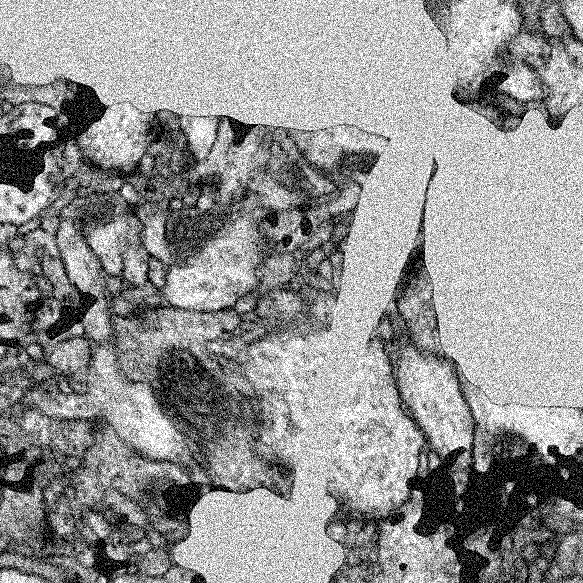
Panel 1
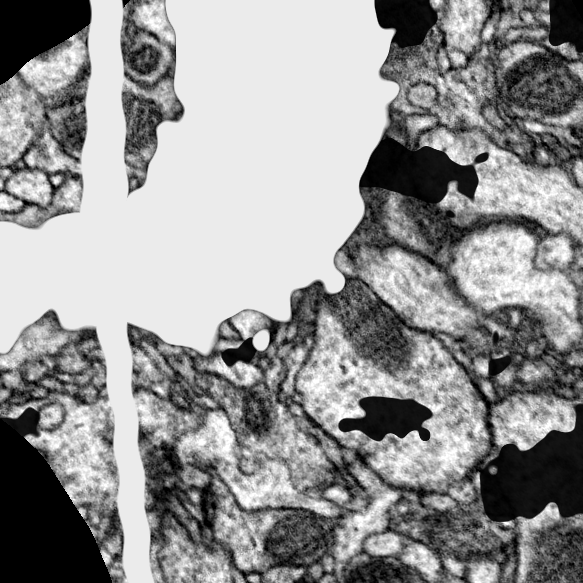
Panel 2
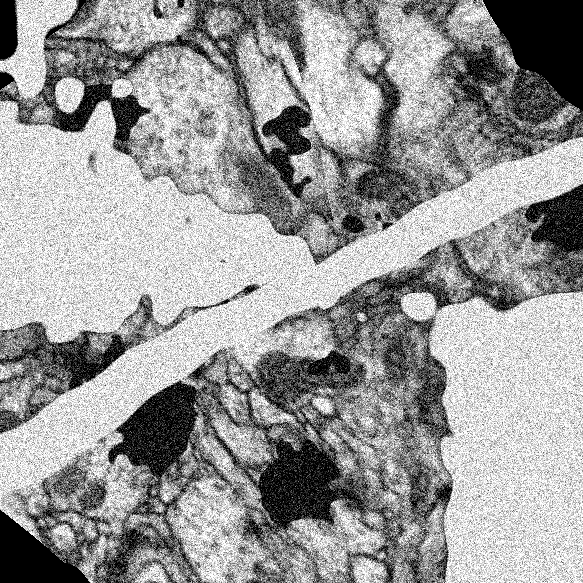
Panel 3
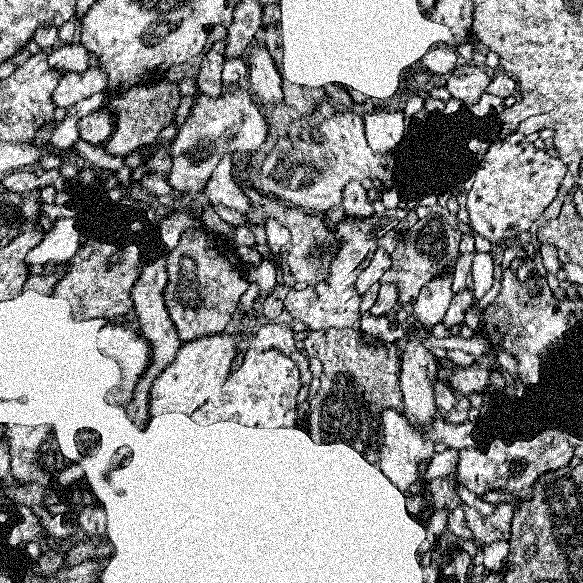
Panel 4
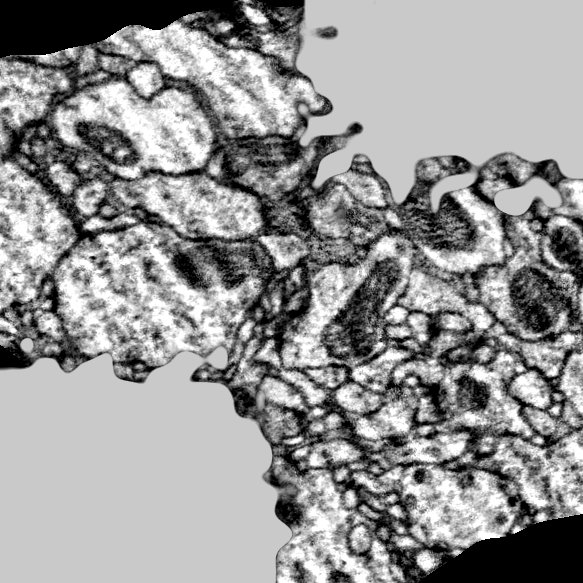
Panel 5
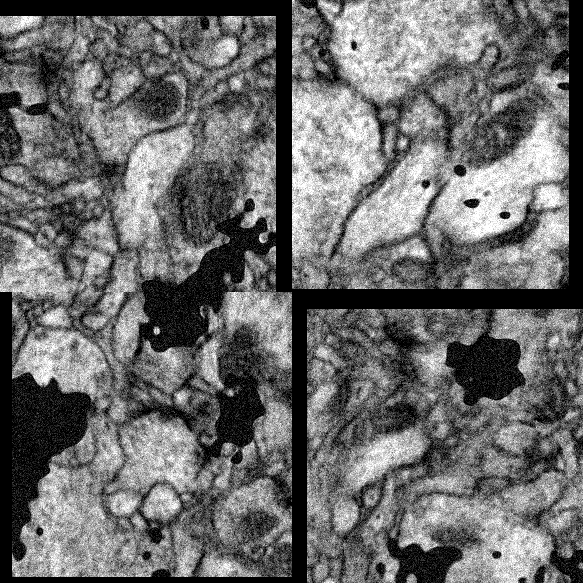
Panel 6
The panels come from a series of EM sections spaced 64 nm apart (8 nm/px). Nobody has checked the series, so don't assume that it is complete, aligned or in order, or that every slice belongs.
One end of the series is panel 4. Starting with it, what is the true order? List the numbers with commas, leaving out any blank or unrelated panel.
4, 1, 6, 3, 5, 2

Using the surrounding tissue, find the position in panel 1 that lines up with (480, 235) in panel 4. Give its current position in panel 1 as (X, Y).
(34, 214)

